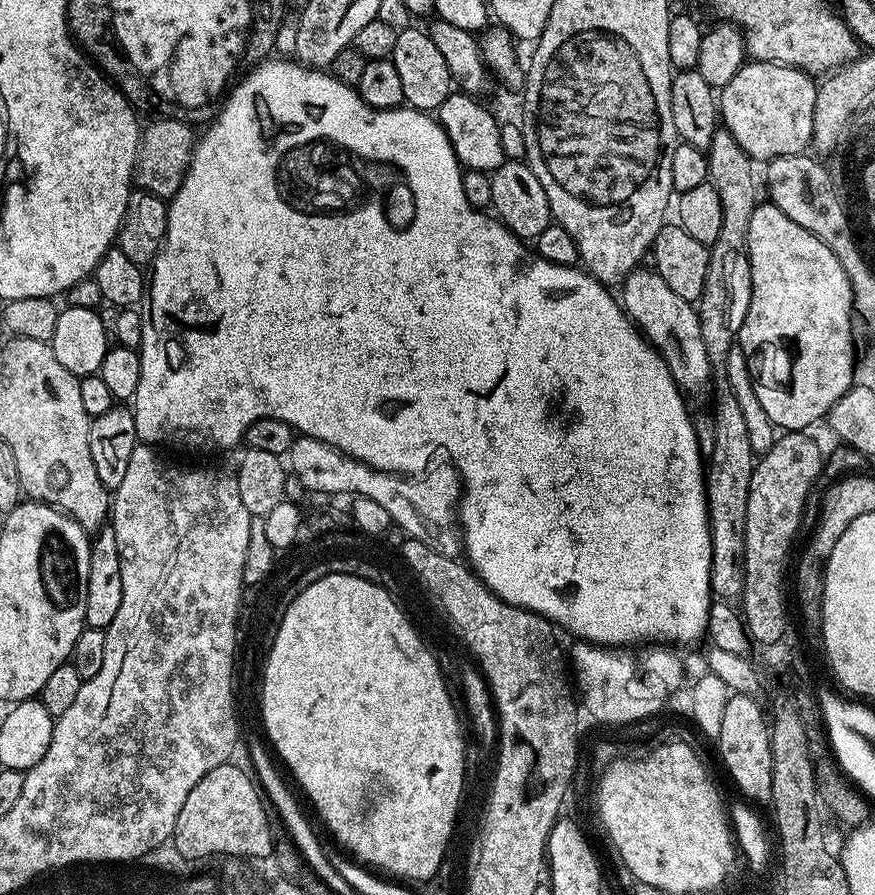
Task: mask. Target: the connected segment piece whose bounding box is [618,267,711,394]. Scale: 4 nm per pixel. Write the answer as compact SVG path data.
M635 268L618 292L618 299L624 313L632 323L644 333L645 340L660 353L670 374L676 379L685 393L700 392L709 387L711 362L706 356L706 342L702 338L700 313L693 301L674 294L656 271L648 268Z

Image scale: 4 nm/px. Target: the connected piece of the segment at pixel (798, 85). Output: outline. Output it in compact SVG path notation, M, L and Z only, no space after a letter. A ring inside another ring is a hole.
M765 60L746 62L738 74L730 78L728 85L719 89L718 107L723 127L734 134L738 146L742 146L742 150L746 150L746 154L756 162L769 162L779 156L803 153L812 142L817 87L817 81L801 68L792 68L789 64L771 64Z

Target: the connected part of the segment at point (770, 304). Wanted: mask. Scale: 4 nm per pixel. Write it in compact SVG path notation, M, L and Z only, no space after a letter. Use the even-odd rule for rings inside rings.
M771 202L757 203L754 210L754 218L750 218L750 234L748 235L748 257L750 258L750 278L752 279L752 297L750 298L750 310L746 310L746 318L742 322L738 333L738 348L748 355L748 372L752 375L752 388L756 391L756 400L760 403L762 411L768 415L768 420L772 424L777 424L780 430L798 432L811 429L811 424L816 424L825 419L828 411L846 394L852 387L856 376L856 348L852 345L852 322L854 323L854 311L852 303L851 284L847 280L846 271L842 270L842 265L838 262L830 247L826 246L815 237L810 230L803 229L802 226L788 218L779 209L778 205Z

